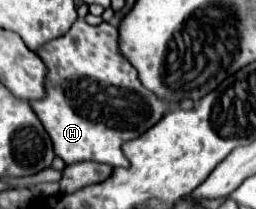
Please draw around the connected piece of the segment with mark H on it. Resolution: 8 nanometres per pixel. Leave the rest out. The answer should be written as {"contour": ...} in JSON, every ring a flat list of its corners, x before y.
{"contour":[[78,19,68,33,36,49,48,73,44,79,46,95,28,101,52,139,54,153,66,165,78,161,96,161,110,167,128,167,122,143,140,137,158,119,168,105,138,81,136,69,118,51,118,29,100,23,96,27]]}

